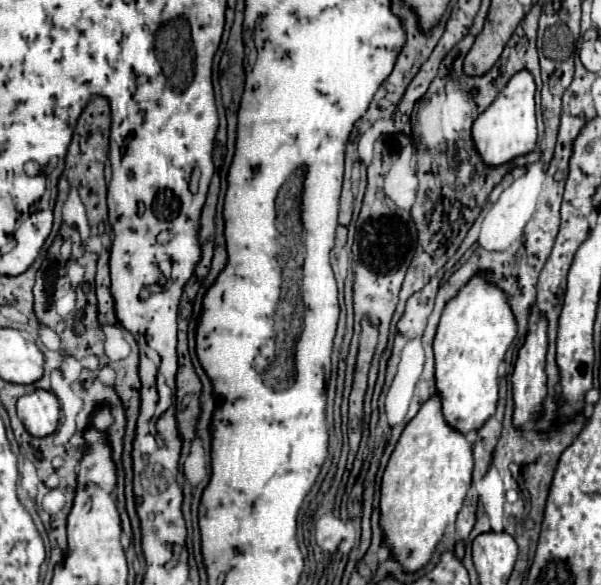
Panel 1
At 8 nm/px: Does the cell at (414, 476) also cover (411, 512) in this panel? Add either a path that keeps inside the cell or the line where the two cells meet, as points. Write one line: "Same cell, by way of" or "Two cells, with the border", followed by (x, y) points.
Same cell, by way of (416, 490)

